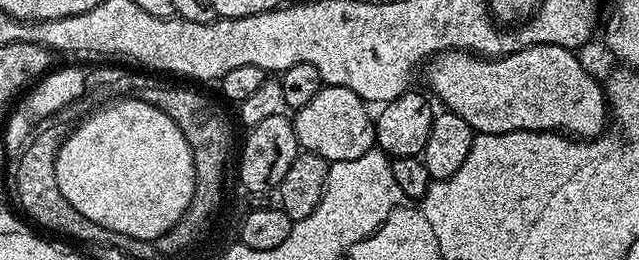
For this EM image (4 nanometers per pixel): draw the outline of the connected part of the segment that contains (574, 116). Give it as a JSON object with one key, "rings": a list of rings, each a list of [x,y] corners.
{"rings":[[[531,44],[494,58],[440,52],[426,61],[427,84],[435,91],[434,99],[439,99],[446,111],[465,118],[477,134],[558,132],[590,140],[604,135],[608,127],[607,93],[575,56],[572,49],[552,44]]]}

